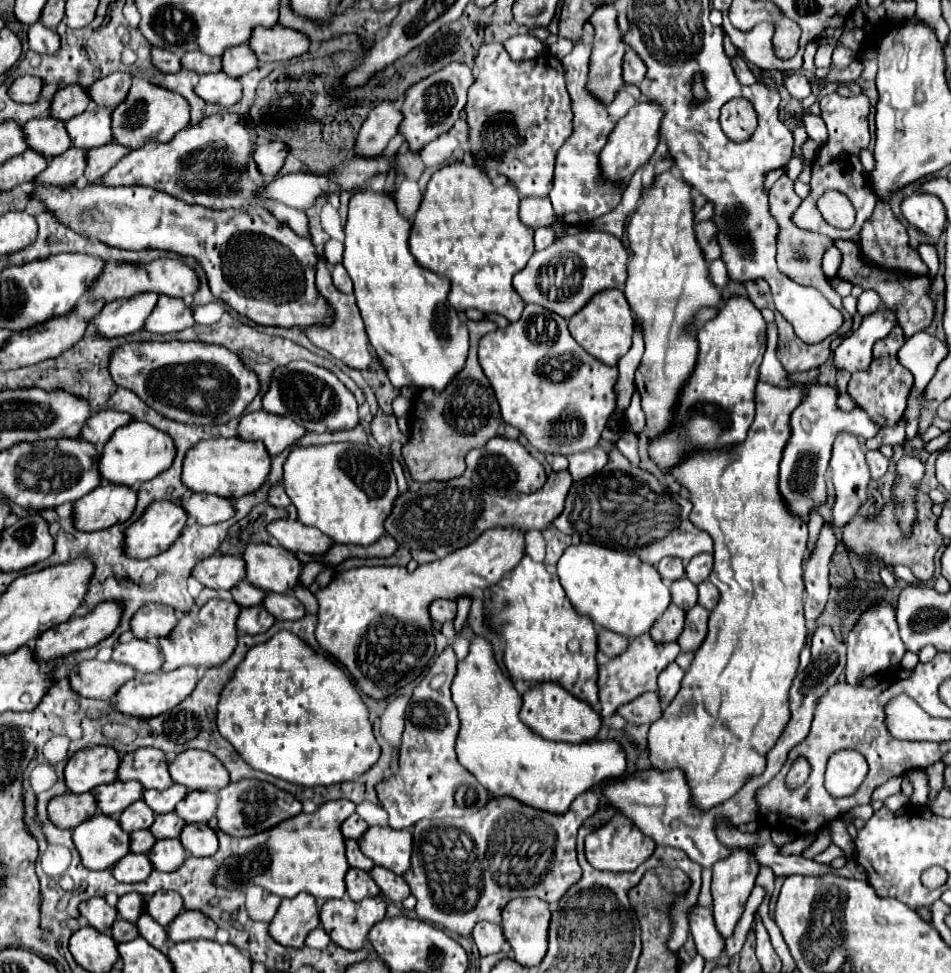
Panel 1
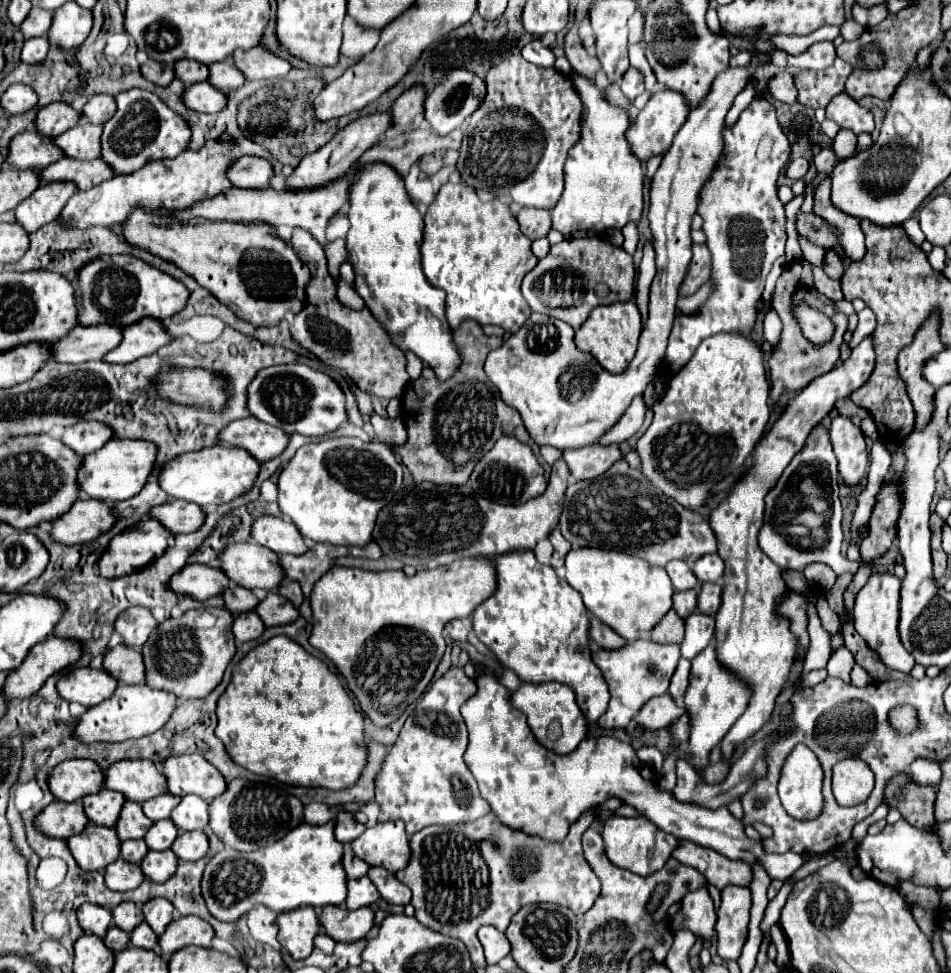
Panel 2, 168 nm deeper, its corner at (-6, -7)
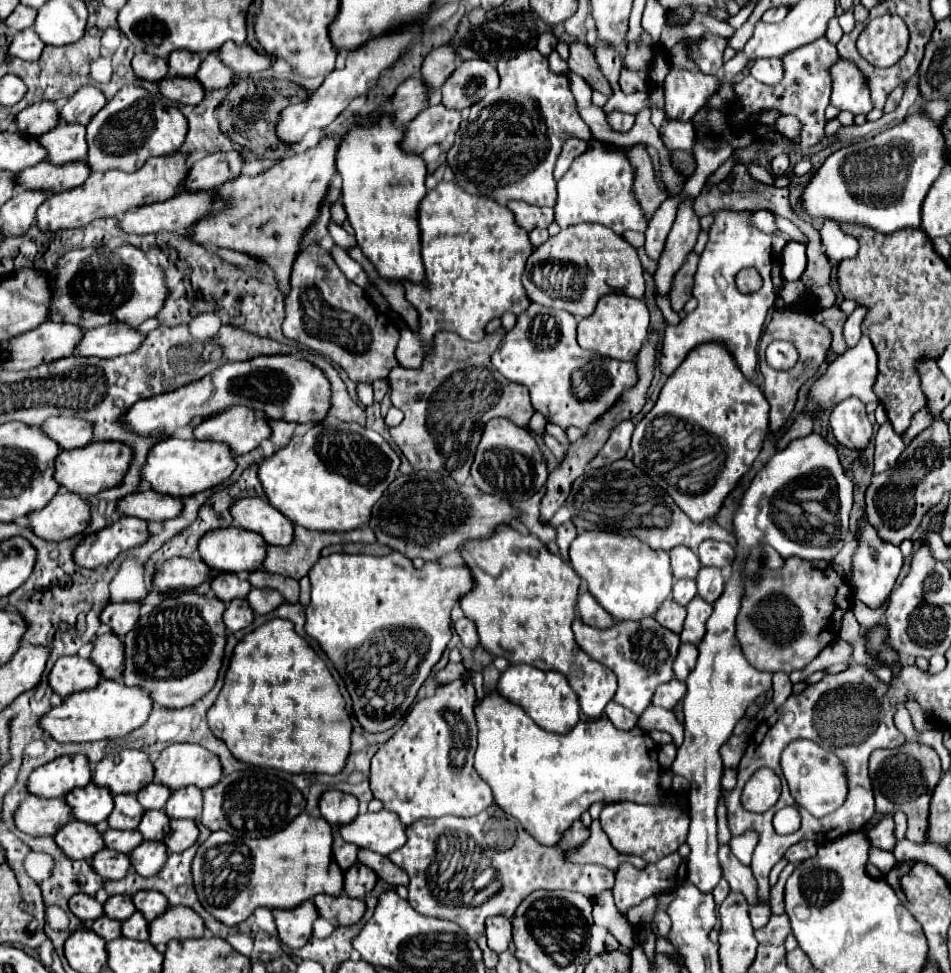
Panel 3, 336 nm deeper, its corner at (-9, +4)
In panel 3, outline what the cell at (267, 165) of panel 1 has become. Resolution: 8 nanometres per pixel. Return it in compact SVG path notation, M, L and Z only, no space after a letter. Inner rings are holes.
M218 151L196 161L184 181L186 191L212 191L242 173L244 157L238 151Z

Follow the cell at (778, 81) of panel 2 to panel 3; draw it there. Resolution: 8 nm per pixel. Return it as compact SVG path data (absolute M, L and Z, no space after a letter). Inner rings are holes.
M758 59L750 69L752 77L766 85L778 85L782 81L782 59Z

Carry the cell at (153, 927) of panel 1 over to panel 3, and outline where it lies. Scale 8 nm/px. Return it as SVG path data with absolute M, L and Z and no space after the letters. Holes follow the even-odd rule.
M136 911L130 919L122 923L122 935L128 939L140 939L140 941L148 939L148 921L140 911Z

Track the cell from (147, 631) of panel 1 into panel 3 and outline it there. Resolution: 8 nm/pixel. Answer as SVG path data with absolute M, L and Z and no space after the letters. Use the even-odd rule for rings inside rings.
M132 601L132 603L108 603L106 611L102 611L100 621L110 625L112 631L116 635L126 635L128 631L134 629L134 623L138 623L140 619L140 603Z

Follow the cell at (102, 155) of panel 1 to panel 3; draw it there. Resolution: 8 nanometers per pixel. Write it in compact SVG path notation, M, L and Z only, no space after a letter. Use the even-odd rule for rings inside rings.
M42 161L34 167L28 167L26 171L20 171L18 185L24 185L28 189L44 189L60 193L70 187L78 187L78 183L84 183L88 175L90 167L86 167L86 161L62 163L62 167L54 167L54 163Z

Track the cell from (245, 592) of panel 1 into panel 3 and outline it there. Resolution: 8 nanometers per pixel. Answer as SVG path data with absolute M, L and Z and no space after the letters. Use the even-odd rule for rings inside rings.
M218 573L210 585L212 585L212 591L216 593L216 597L224 603L230 603L230 599L236 599L236 597L242 599L252 589L248 579L244 575L236 575L236 573Z

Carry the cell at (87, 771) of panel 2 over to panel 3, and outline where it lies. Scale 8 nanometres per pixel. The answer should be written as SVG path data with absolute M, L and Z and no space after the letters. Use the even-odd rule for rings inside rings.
M84 755L58 757L38 769L28 779L28 791L38 797L64 797L74 787L84 787L92 781L90 763Z

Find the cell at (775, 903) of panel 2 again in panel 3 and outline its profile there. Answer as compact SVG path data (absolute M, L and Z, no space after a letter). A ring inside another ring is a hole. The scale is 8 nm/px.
M768 903L750 907L750 919L752 919L752 927L754 927L754 929L764 927L764 925L770 921L770 915L772 915L772 911L770 911L770 905L768 905Z

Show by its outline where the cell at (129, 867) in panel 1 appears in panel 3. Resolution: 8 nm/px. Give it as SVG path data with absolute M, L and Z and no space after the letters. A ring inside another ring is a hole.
M102 849L90 859L92 869L102 877L102 879L122 879L130 871L130 859L128 855L122 855L120 851L112 849Z

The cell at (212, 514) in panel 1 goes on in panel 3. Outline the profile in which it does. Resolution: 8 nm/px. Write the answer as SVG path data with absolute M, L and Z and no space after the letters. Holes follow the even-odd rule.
M146 489L124 497L118 503L118 511L146 521L168 521L176 519L178 511L182 511L182 499L170 499L170 495L158 495L158 491Z

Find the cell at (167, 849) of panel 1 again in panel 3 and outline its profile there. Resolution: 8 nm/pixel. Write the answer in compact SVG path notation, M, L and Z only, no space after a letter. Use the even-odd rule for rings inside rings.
M144 841L130 853L130 863L142 877L156 875L166 865L166 859L168 851L162 841Z

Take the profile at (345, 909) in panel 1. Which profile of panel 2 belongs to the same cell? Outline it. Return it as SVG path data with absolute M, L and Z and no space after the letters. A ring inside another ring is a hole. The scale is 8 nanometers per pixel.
M325 906L319 922L325 928L325 934L331 936L335 942L357 942L369 934L375 926L371 908L357 908L347 910L343 906Z

